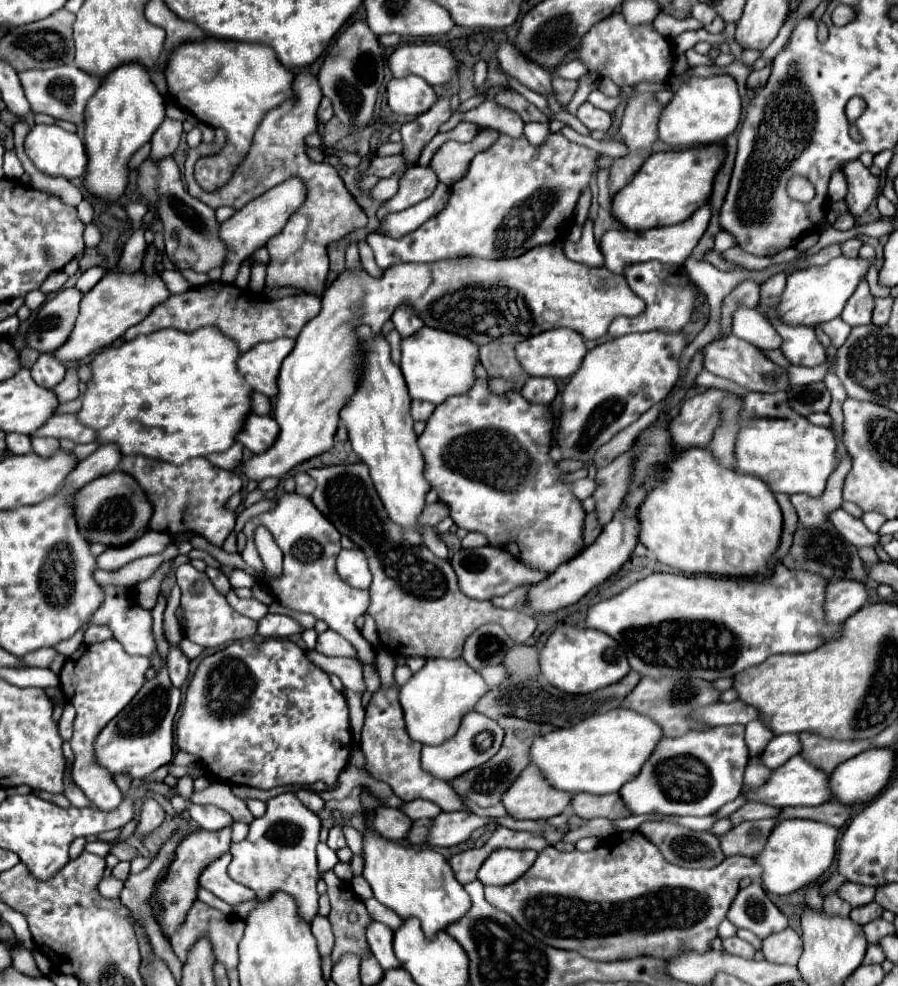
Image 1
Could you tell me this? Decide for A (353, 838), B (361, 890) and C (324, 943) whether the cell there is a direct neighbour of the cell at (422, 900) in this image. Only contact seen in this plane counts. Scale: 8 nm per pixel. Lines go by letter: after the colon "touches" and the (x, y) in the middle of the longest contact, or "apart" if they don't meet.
A: touches (363, 844)
B: touches (368, 884)
C: apart

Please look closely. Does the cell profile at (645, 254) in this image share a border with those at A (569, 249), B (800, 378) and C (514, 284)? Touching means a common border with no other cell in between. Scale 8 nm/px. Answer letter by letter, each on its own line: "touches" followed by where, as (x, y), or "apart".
A: touches (601, 252)
B: apart
C: touches (611, 270)

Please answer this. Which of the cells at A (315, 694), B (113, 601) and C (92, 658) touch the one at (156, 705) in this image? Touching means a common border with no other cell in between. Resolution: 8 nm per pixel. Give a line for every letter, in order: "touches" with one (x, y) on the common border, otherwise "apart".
A: touches (174, 738)
B: touches (152, 631)
C: touches (106, 726)

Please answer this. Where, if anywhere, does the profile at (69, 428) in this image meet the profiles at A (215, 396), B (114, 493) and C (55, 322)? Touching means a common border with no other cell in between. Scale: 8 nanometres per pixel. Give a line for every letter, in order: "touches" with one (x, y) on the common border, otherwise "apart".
A: touches (85, 426)
B: apart
C: apart

